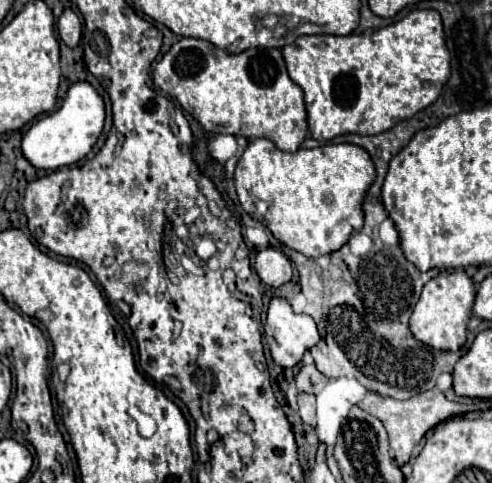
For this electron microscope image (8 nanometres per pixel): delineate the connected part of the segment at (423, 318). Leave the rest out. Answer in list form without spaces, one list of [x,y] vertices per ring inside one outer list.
[[[456,269],[446,275],[438,275],[430,279],[422,289],[422,295],[410,317],[410,331],[414,333],[416,339],[420,339],[422,343],[434,349],[458,351],[466,343],[466,333],[468,333],[466,325],[472,317],[474,297],[476,297],[476,285],[466,275],[464,269]]]

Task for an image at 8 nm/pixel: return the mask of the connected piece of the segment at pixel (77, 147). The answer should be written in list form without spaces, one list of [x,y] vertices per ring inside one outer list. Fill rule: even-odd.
[[[88,81],[74,83],[60,109],[38,119],[22,137],[22,155],[36,169],[56,171],[84,159],[98,141],[104,127],[104,101]]]

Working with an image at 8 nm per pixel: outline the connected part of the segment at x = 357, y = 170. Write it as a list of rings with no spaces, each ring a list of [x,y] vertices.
[[[262,137],[250,141],[242,153],[234,183],[244,211],[266,225],[280,243],[306,257],[320,257],[338,251],[350,235],[362,229],[362,203],[374,175],[368,151],[358,145],[322,145],[286,153]]]

